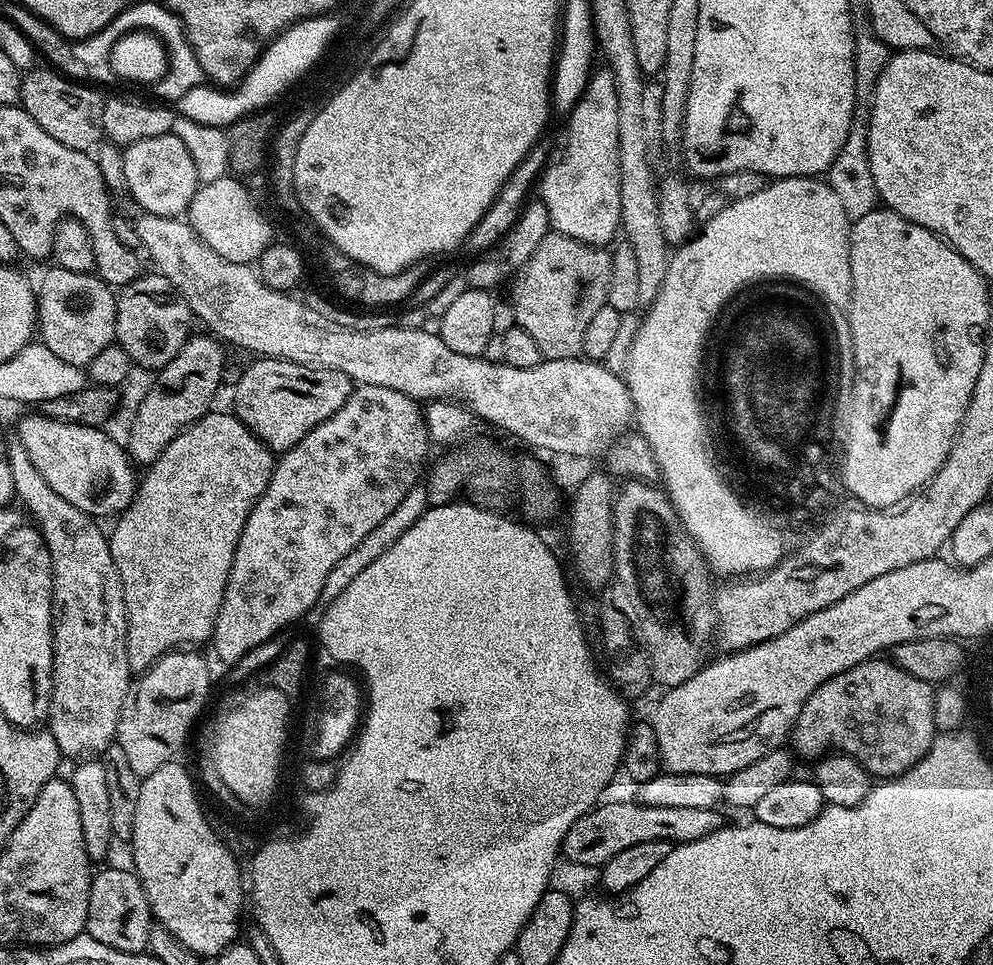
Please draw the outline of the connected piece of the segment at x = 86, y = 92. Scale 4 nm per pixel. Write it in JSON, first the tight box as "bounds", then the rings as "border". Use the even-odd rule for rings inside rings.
{"bounds":[18,66,105,153],"border":[[[37,66],[23,73],[18,104],[42,130],[46,130],[46,134],[50,134],[50,138],[62,142],[62,146],[70,146],[70,150],[91,153],[105,139],[102,122],[105,97],[92,88],[95,87],[61,76],[51,67]]]}

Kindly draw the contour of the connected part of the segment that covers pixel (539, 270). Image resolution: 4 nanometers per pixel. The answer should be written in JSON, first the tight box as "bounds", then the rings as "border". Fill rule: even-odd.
{"bounds":[512,231,611,360],"border":[[[548,231],[546,238],[542,238],[542,242],[538,242],[538,250],[534,250],[534,254],[530,254],[530,258],[525,262],[522,271],[519,273],[520,281],[516,284],[516,293],[512,296],[512,312],[516,315],[514,320],[515,327],[526,330],[526,334],[530,334],[530,338],[534,338],[541,357],[545,360],[575,360],[584,351],[582,346],[582,337],[586,335],[586,325],[594,319],[594,313],[602,310],[602,306],[608,303],[608,279],[610,278],[610,258],[611,251],[607,247],[587,244],[586,242],[578,242],[574,238],[570,238],[561,232]]]}

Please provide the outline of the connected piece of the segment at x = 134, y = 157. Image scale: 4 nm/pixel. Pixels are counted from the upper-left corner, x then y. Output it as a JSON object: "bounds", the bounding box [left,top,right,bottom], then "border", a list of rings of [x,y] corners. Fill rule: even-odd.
{"bounds":[123,134,201,218],"border":[[[171,134],[158,138],[142,138],[142,142],[127,145],[123,149],[123,155],[127,195],[136,199],[135,207],[139,211],[177,218],[187,213],[201,182],[194,161],[180,138]]]}

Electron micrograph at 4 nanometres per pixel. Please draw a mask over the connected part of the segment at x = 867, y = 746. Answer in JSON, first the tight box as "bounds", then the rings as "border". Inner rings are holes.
{"bounds":[791,659,938,777],"border":[[[891,659],[863,660],[810,694],[792,728],[791,747],[811,758],[835,750],[856,757],[873,777],[901,776],[916,767],[938,735],[934,726],[935,697],[933,685],[914,678]]]}

